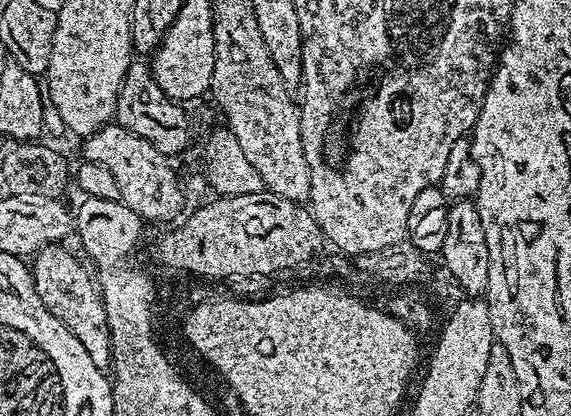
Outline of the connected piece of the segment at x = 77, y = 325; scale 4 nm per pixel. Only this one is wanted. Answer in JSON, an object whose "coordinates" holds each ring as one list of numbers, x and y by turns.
{"coordinates":[[52,246,50,248,42,248,36,253,33,263,35,266,31,272,31,280,35,283,35,292,39,295,38,303,49,310,49,314,53,314,53,318,57,318,69,330,69,334,73,334,73,338,77,338,77,342,81,342,81,346,85,348,89,358,91,359,92,369,105,370,111,368,111,336,108,333,105,317,101,309,101,300,97,295,96,289,93,287,93,280,87,277,85,269,79,265,78,260,69,252,66,247]]}

